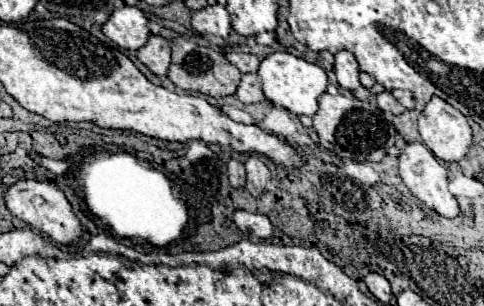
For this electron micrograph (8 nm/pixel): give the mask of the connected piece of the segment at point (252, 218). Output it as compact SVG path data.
M236 210L232 214L232 220L246 234L252 234L256 238L270 238L272 236L272 224L270 224L266 214L254 214L254 212L246 212L246 210Z

